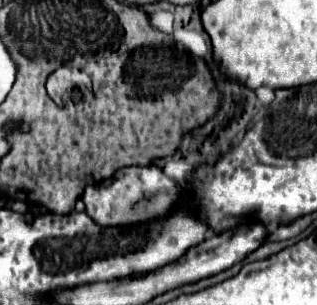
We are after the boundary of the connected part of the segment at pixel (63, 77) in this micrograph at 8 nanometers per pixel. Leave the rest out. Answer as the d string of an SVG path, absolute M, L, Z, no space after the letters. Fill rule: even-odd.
M61 67L61 69L57 69L55 73L49 75L49 79L47 79L47 93L57 103L57 107L63 107L63 93L67 89L75 87L81 81L85 81L83 73L79 73L79 71L75 73L75 69Z

